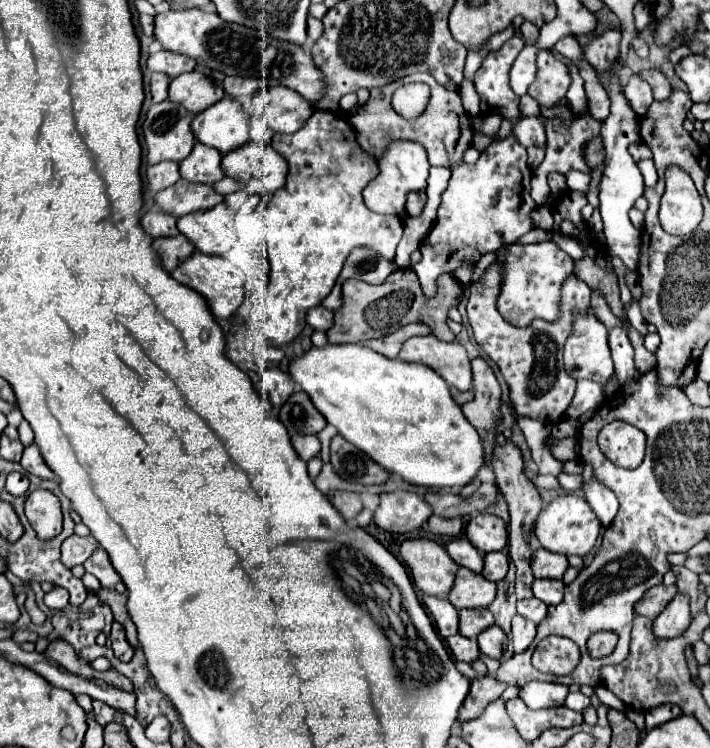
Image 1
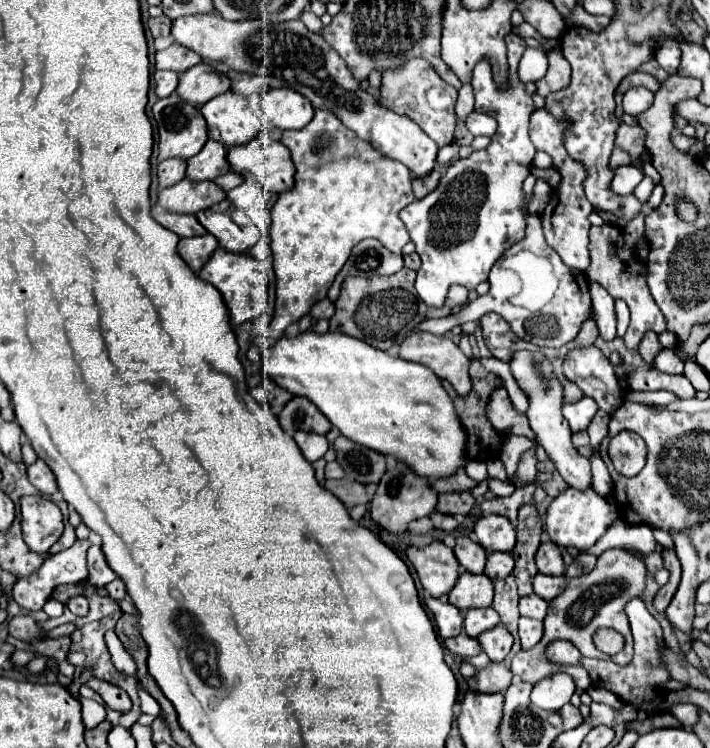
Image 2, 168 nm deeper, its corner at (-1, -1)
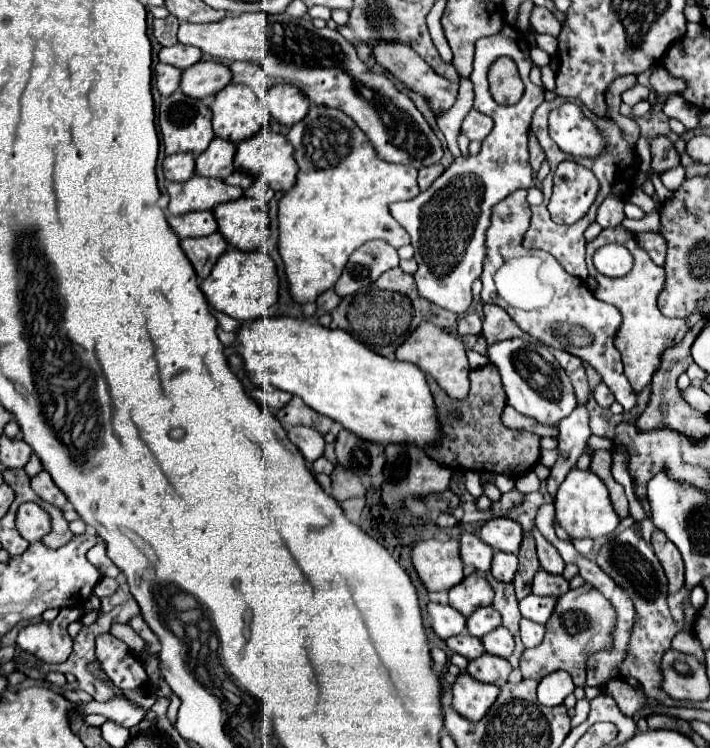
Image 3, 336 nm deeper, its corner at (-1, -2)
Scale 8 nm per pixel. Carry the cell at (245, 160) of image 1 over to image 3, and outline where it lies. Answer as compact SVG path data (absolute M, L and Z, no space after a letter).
M261 128L259 134L239 142L237 154L235 154L235 168L253 176L263 176L265 182L275 190L275 192L287 192L295 186L297 182L297 162L293 158L293 146L291 142L279 134L273 132L271 128Z

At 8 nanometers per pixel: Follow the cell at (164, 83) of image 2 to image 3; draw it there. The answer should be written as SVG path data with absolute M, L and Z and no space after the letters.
M157 64L155 66L155 86L161 92L161 96L169 96L179 88L181 72L175 66L169 64Z

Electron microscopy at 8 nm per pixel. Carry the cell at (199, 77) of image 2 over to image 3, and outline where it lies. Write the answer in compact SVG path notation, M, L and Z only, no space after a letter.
M201 60L181 74L181 90L199 100L207 100L231 82L231 70L213 60Z

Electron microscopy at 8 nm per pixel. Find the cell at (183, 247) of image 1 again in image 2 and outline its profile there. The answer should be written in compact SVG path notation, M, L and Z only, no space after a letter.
M209 233L199 237L185 237L177 243L177 253L187 263L187 267L195 273L199 273L199 269L215 249L217 249L217 239L211 237Z

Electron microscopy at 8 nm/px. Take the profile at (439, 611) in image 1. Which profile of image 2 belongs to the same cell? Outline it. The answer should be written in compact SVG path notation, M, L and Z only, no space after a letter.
M427 597L425 605L433 613L441 639L449 639L463 631L463 613L457 607L451 607L445 599L437 599L437 597Z

